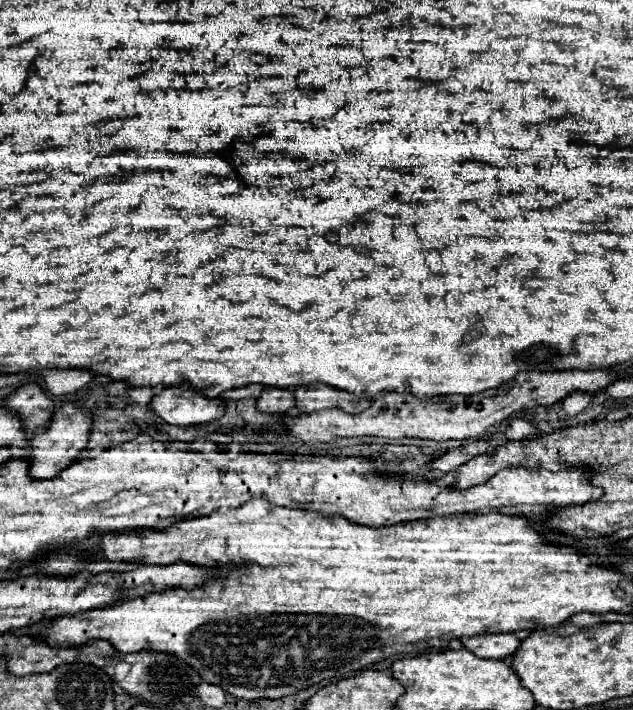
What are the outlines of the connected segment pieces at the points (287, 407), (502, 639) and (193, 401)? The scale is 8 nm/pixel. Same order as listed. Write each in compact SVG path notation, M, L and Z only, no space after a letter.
M266 387L266 389L262 389L262 393L256 401L256 407L262 413L288 413L294 407L294 395L290 389Z
M496 633L496 635L478 635L472 639L460 639L466 649L472 649L474 655L484 659L506 659L512 657L518 647L520 639L514 633Z
M188 385L164 387L152 397L150 411L170 425L184 427L220 419L224 415L224 403L220 399L208 399Z

